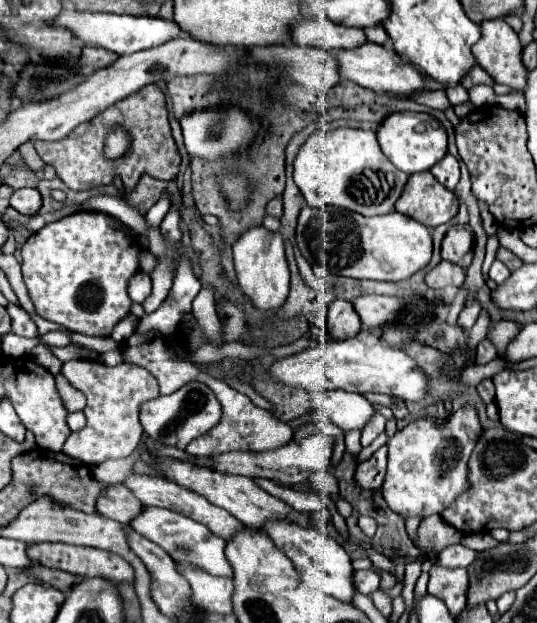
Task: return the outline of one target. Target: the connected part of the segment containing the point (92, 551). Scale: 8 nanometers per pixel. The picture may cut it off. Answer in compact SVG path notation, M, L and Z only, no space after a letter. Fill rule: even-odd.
M30 544L28 546L28 556L42 566L64 570L82 578L92 578L92 576L102 576L104 580L110 580L114 584L120 582L134 582L134 568L120 556L98 550L98 548L84 548L84 546L70 546L70 544Z

